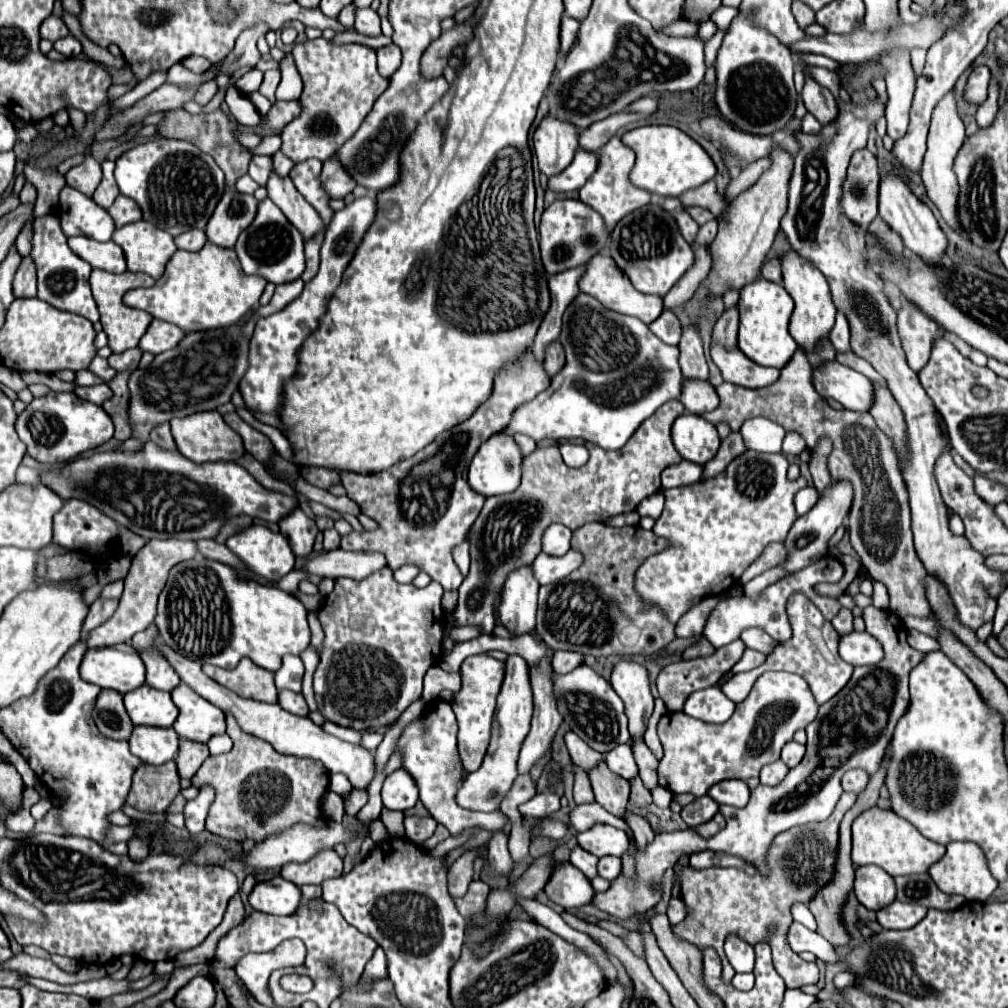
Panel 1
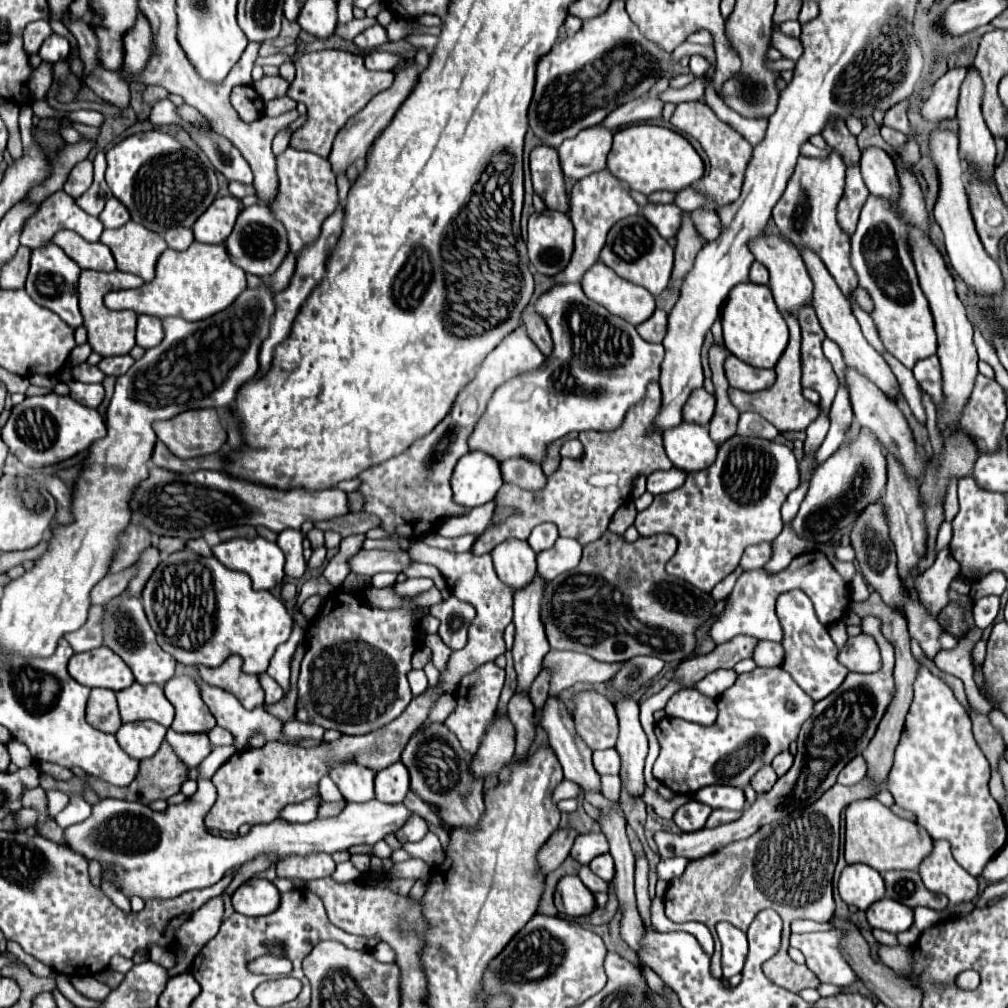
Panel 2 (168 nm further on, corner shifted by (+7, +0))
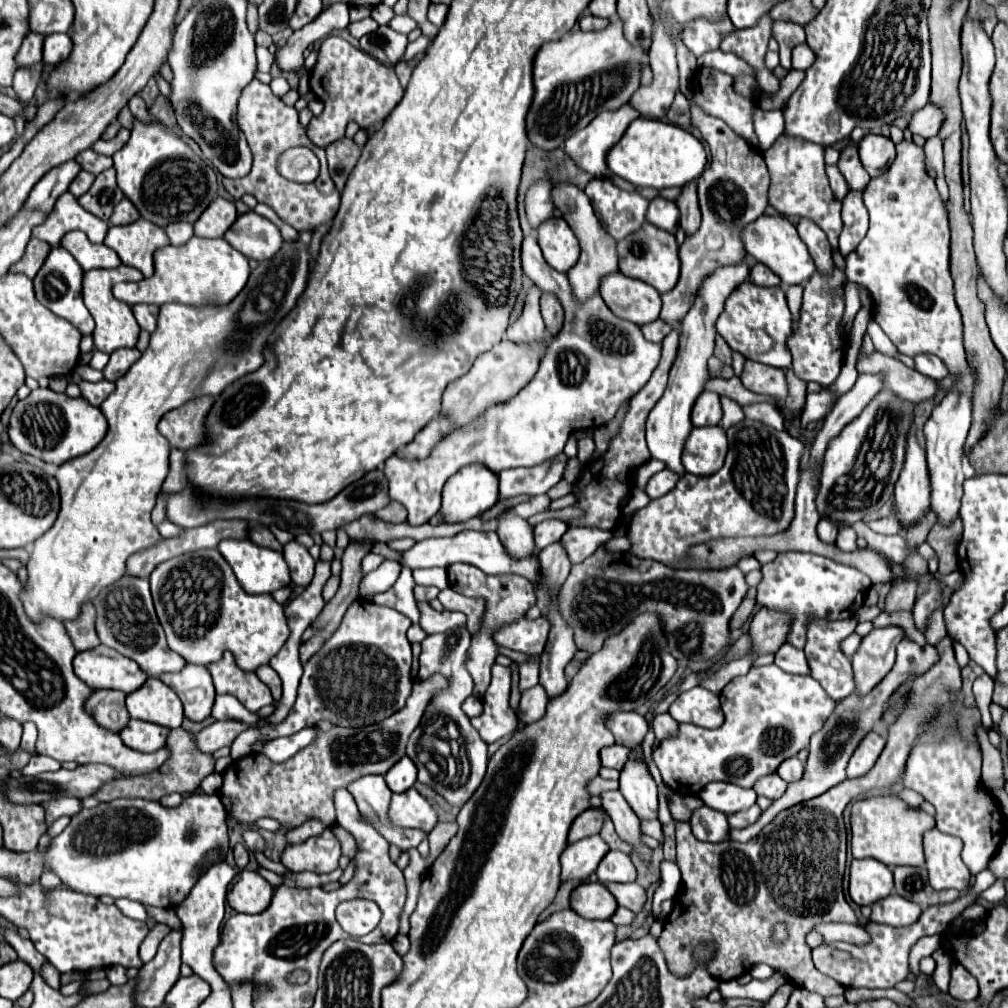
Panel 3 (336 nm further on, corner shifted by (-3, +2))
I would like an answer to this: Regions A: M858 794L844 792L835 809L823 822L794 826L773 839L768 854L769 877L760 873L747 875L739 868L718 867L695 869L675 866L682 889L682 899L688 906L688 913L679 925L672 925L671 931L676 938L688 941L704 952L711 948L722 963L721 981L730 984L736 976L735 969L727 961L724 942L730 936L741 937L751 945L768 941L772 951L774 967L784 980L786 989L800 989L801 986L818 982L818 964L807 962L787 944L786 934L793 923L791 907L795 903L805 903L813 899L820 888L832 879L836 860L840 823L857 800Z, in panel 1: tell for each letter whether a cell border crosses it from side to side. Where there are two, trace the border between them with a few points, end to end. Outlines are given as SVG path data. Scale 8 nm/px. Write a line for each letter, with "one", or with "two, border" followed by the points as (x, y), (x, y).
A: one

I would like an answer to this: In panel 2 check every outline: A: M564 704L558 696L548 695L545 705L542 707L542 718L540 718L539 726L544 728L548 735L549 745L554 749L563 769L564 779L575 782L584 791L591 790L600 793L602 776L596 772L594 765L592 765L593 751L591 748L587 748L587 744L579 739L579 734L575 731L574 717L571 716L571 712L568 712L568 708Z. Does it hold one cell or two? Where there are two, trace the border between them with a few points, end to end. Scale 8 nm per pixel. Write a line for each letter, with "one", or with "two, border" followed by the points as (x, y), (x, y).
A: one

